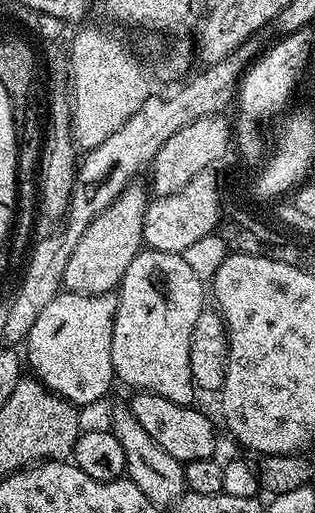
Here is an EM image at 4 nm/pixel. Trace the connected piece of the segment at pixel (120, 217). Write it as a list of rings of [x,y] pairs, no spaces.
[[[140,182],[129,184],[113,204],[106,206],[106,210],[102,210],[102,214],[98,214],[86,226],[86,232],[82,234],[66,264],[63,287],[67,291],[83,296],[102,296],[119,289],[120,280],[126,274],[126,266],[134,262],[144,244],[144,215],[150,203],[149,189],[145,185],[144,188]]]

